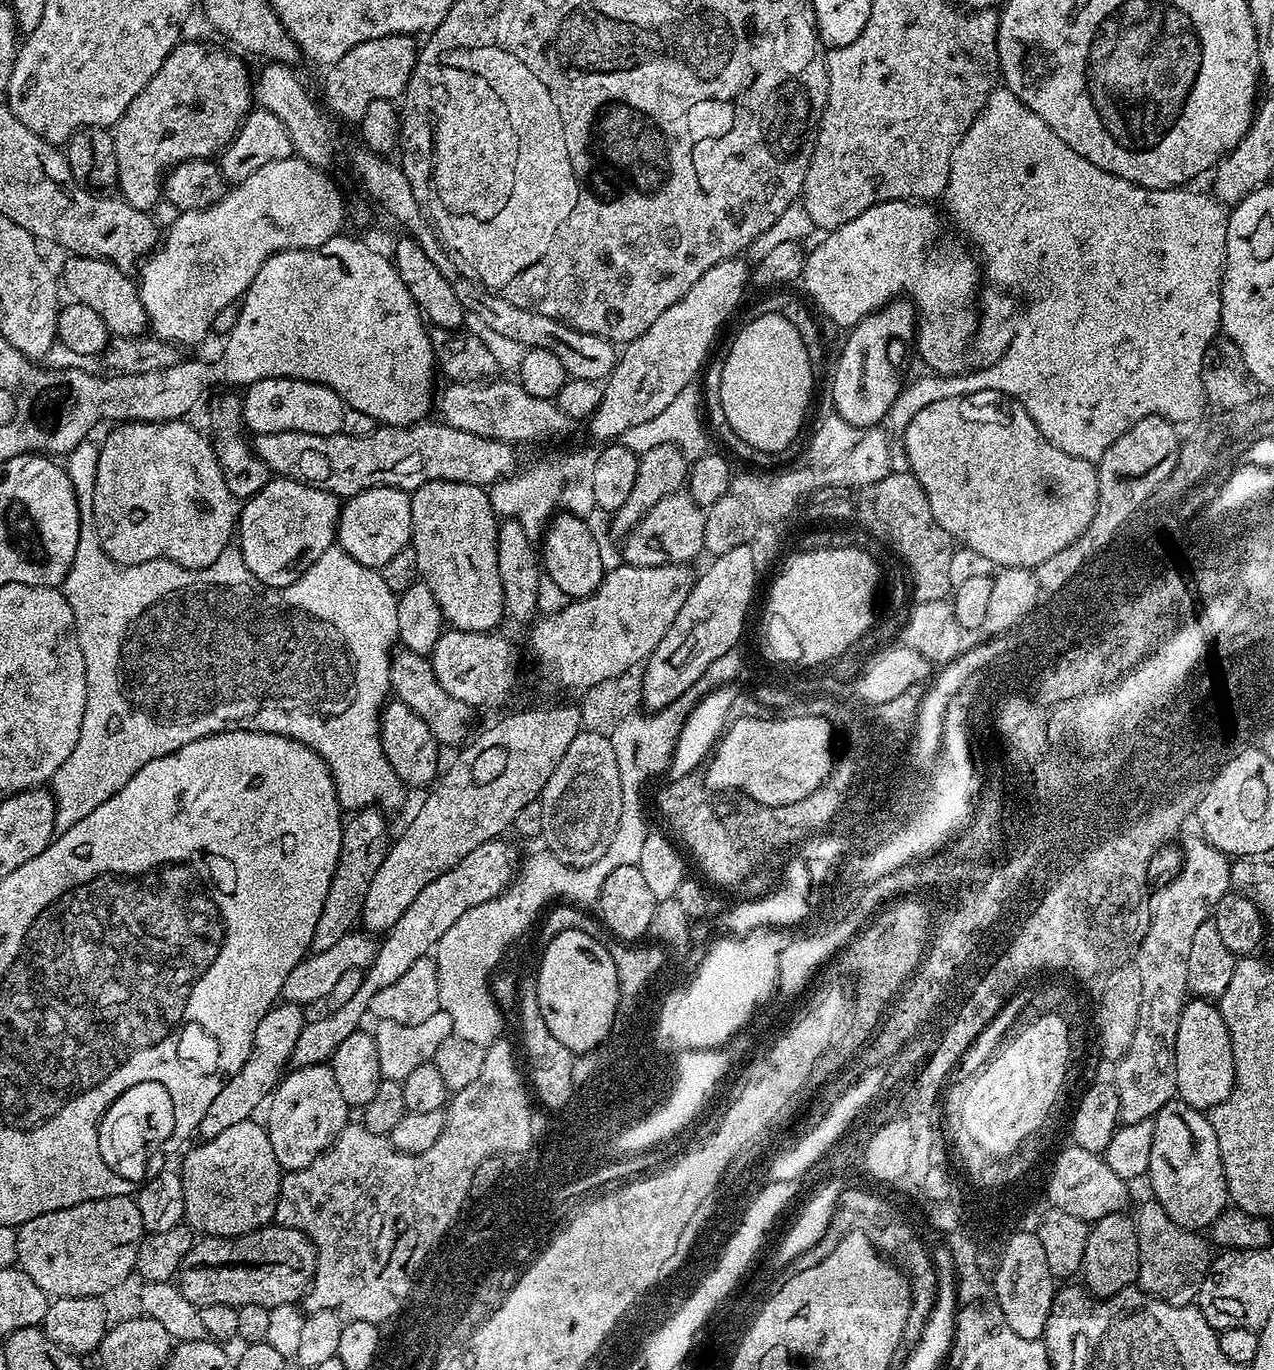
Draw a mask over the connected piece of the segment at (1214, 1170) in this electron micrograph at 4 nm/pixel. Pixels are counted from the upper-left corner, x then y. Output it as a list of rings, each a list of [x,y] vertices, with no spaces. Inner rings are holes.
[[[1173,1098],[1158,1110],[1151,1122],[1153,1138],[1146,1173],[1151,1195],[1178,1226],[1189,1230],[1207,1229],[1230,1204],[1211,1119],[1203,1111]]]

